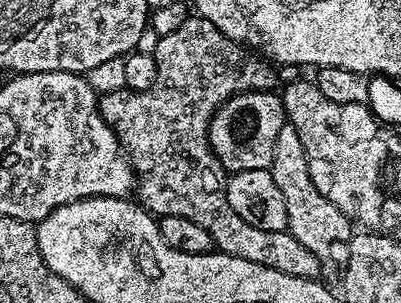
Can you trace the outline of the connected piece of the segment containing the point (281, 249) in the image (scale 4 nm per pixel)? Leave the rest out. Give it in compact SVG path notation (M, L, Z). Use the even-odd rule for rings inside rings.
M202 16L194 17L185 20L183 18L179 22L179 34L175 34L175 38L162 35L163 70L157 68L157 80L153 88L133 91L124 88L115 94L104 94L99 98L99 110L103 119L118 136L124 155L137 171L140 185L154 188L152 192L145 193L144 200L142 199L152 215L172 214L185 216L187 220L193 220L193 224L203 222L201 228L205 228L205 232L213 236L216 251L237 256L241 260L253 260L253 264L275 268L277 272L285 272L289 276L315 278L321 266L320 259L315 258L313 252L303 248L289 232L265 232L261 228L253 228L245 224L245 220L241 220L241 216L237 216L233 208L229 208L225 171L212 150L207 133L216 111L223 106L226 99L244 88L254 87L251 85L255 82L255 70L251 66L243 67L242 49L235 48L231 54L231 39L225 37L220 30L216 30L215 25L211 23L207 26L209 20ZM195 34L203 34L203 38L199 38L199 50L195 50Z

